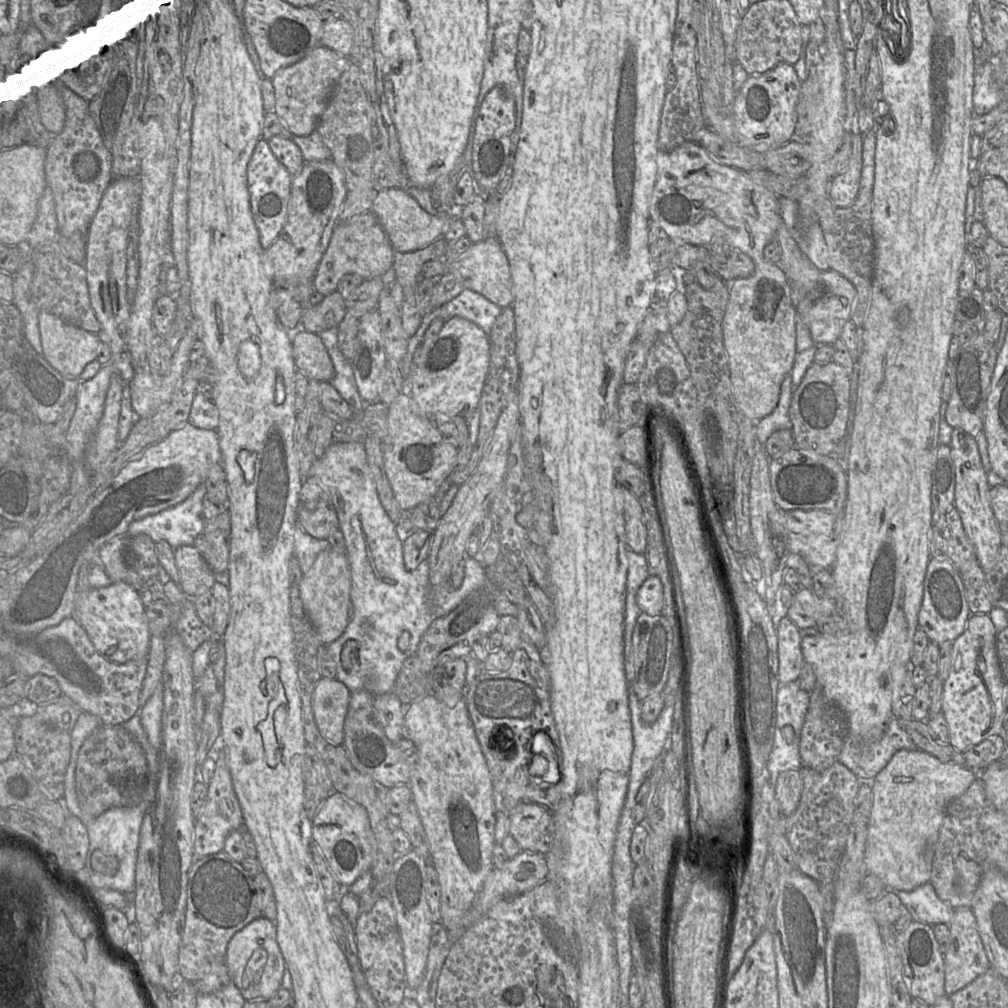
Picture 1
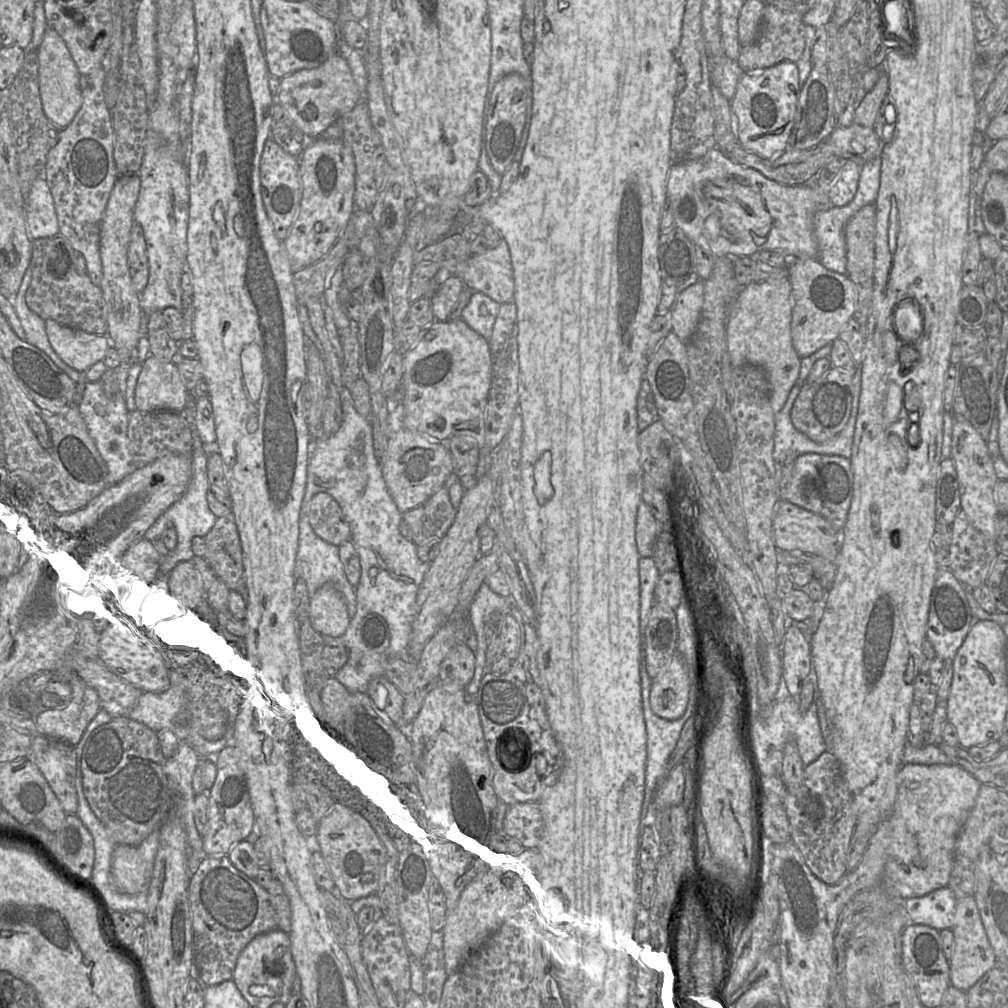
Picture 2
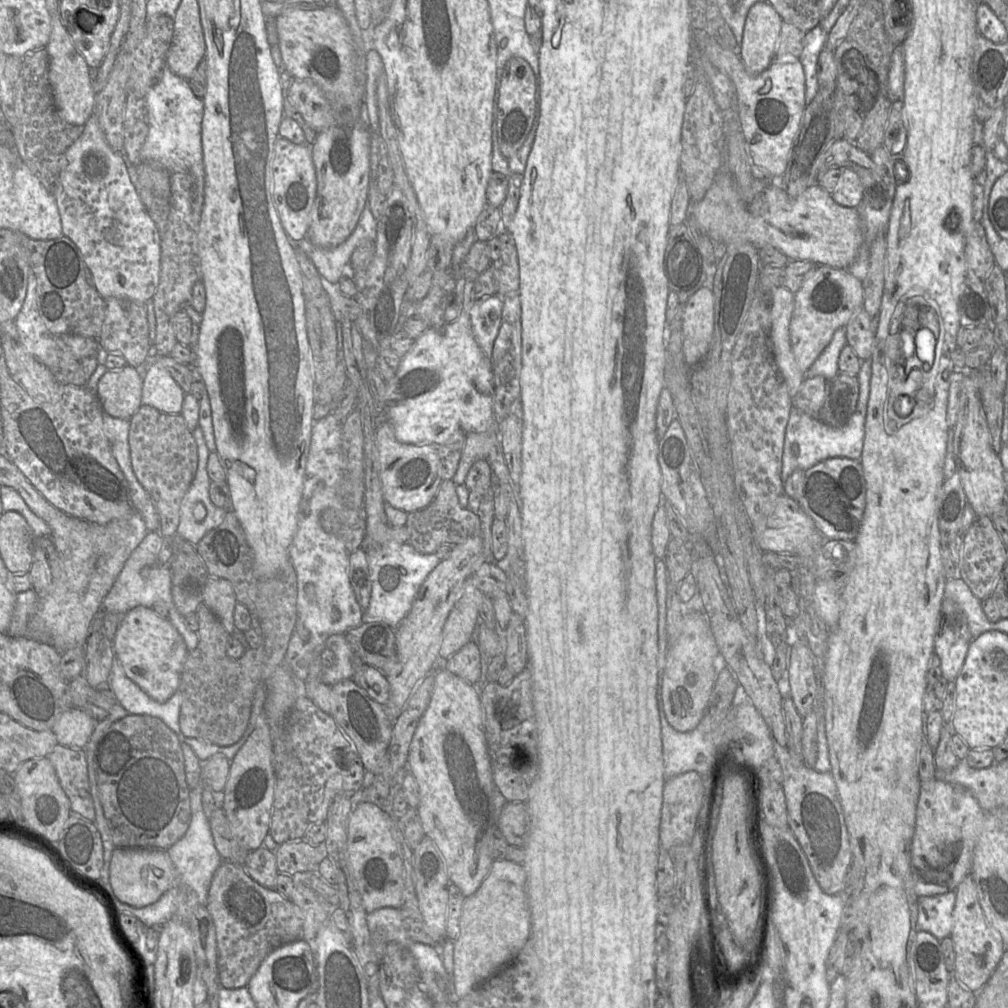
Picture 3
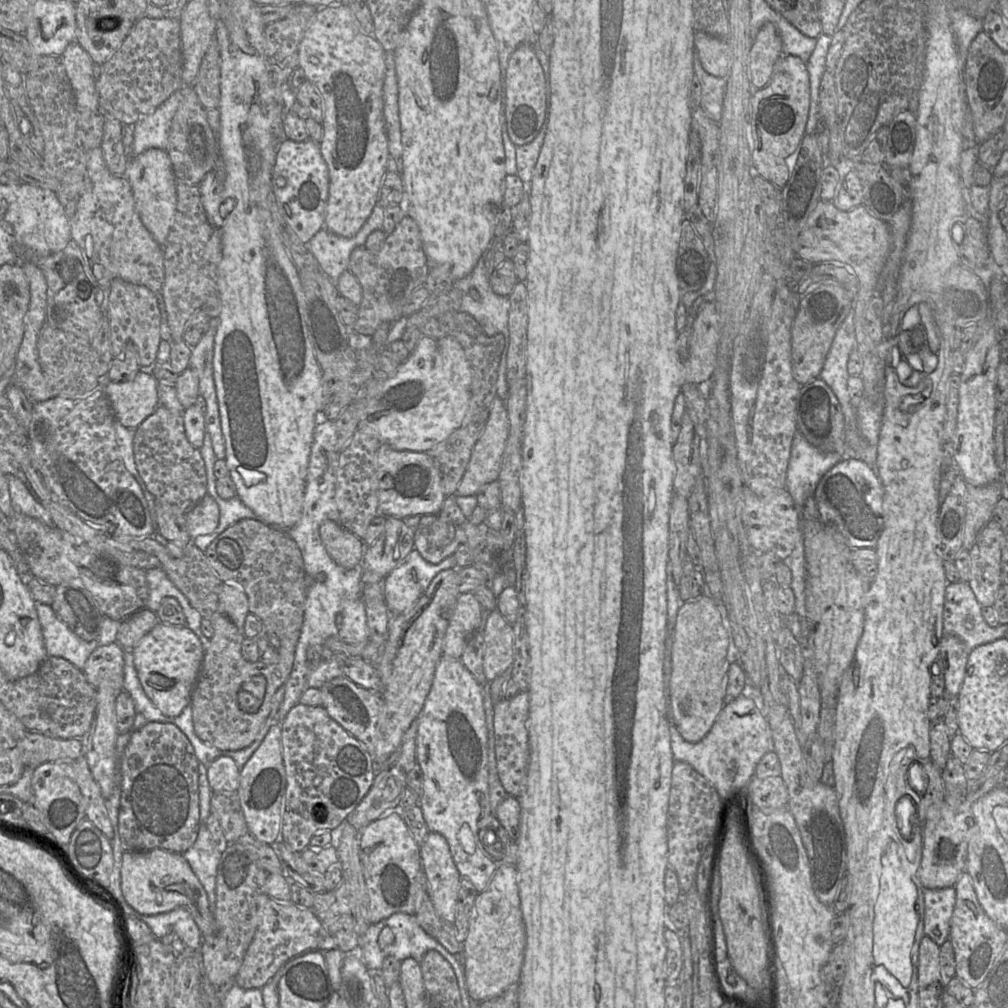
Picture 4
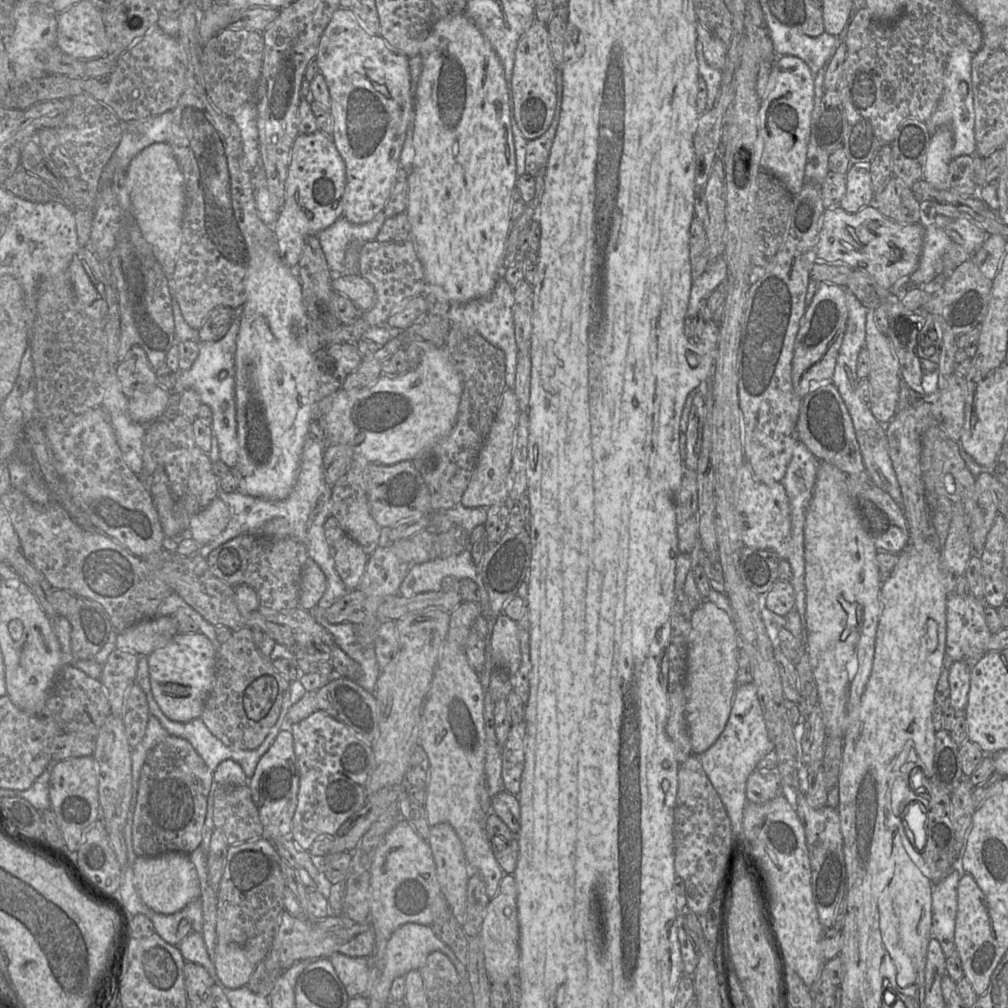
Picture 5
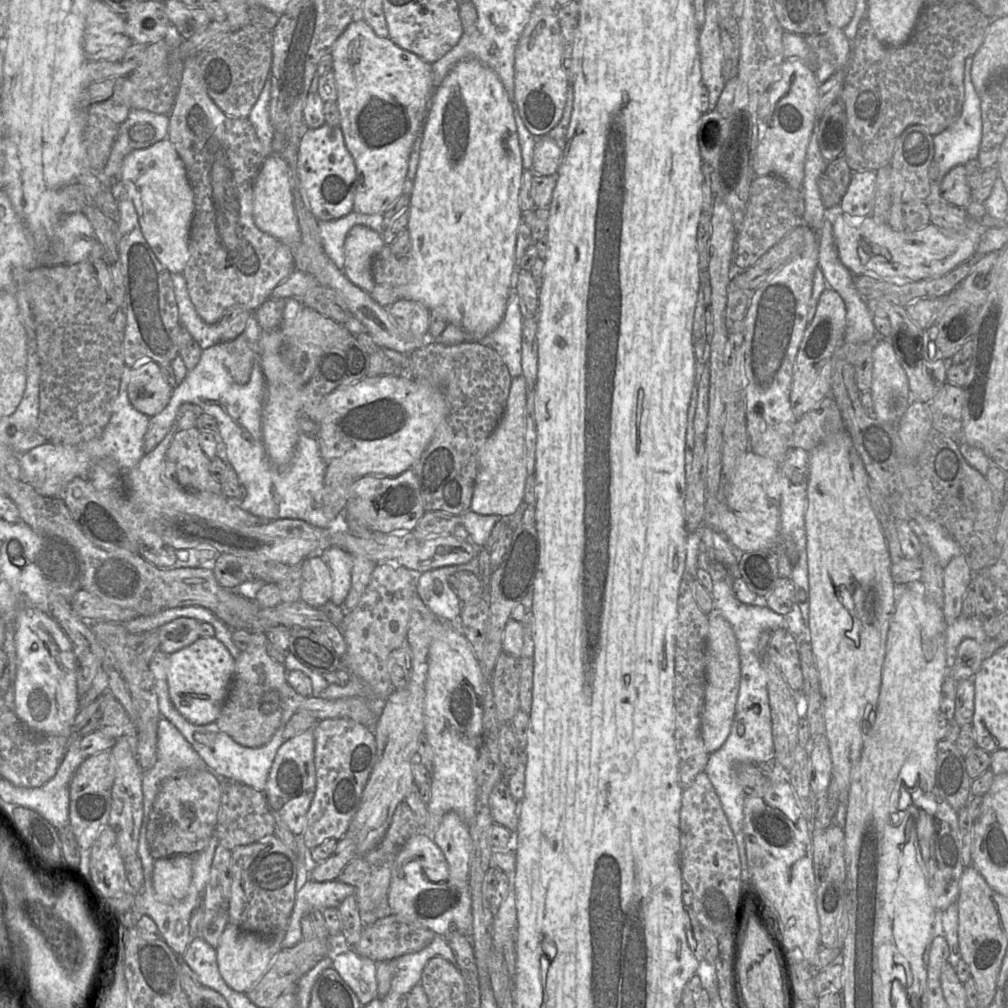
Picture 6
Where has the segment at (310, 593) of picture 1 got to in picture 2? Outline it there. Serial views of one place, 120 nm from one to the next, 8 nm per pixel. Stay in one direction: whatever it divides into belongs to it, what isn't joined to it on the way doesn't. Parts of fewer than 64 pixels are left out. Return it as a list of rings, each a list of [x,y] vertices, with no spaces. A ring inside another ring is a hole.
[[[331,583],[322,585],[310,597],[309,617],[315,631],[331,637],[345,634],[351,620],[342,595]]]

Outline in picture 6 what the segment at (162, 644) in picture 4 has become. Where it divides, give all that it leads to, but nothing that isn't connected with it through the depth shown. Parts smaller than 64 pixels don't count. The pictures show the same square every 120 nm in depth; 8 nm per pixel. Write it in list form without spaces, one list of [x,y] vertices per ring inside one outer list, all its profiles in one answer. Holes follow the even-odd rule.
[[[200,637],[191,645],[169,655],[169,697],[178,712],[195,725],[214,723],[219,717],[235,670],[235,659],[215,637]]]

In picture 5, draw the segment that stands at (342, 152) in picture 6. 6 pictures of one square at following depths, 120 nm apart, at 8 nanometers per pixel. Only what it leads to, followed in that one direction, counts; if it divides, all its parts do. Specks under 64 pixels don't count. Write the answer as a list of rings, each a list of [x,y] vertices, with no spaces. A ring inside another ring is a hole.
[[[319,130],[312,134],[299,134],[291,150],[285,184],[285,202],[273,226],[278,254],[287,267],[295,270],[307,237],[317,236],[343,216],[345,186],[345,163],[331,135]]]

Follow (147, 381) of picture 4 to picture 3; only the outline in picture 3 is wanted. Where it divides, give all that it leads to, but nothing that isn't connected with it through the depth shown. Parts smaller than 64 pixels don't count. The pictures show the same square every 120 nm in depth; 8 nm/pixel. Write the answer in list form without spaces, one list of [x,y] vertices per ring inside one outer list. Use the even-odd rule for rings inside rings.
[[[129,365],[107,370],[101,377],[97,396],[104,412],[115,418],[127,419],[142,406],[143,378]]]

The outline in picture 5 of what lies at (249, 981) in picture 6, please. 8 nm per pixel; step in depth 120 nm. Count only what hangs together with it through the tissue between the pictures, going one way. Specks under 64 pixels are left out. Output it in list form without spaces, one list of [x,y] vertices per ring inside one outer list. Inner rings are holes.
[[[229,944],[225,954],[215,953],[216,976],[229,989],[246,986],[256,966],[249,963],[244,951],[235,944]]]

